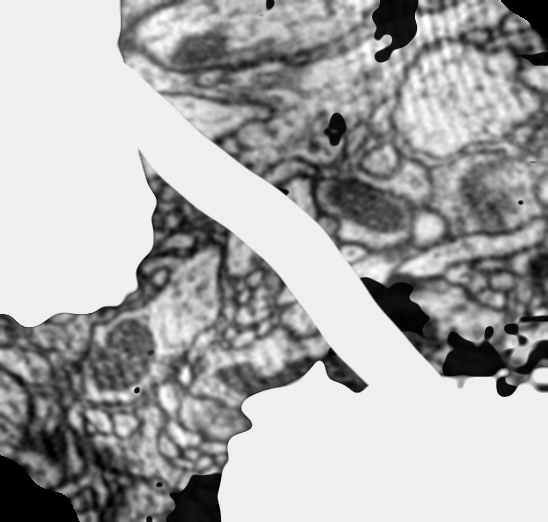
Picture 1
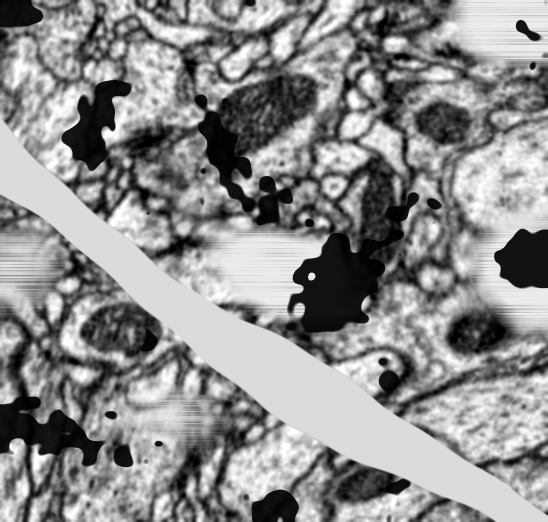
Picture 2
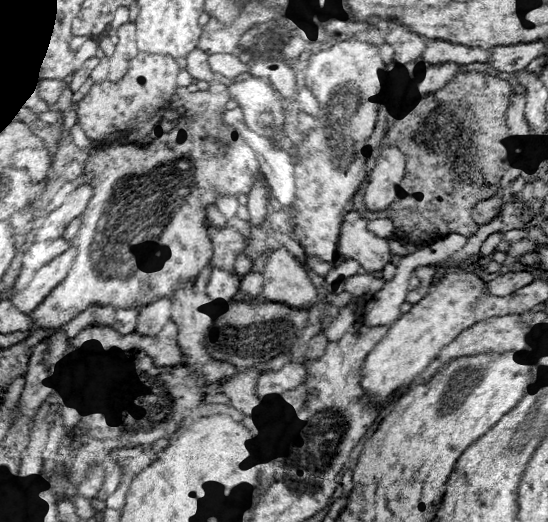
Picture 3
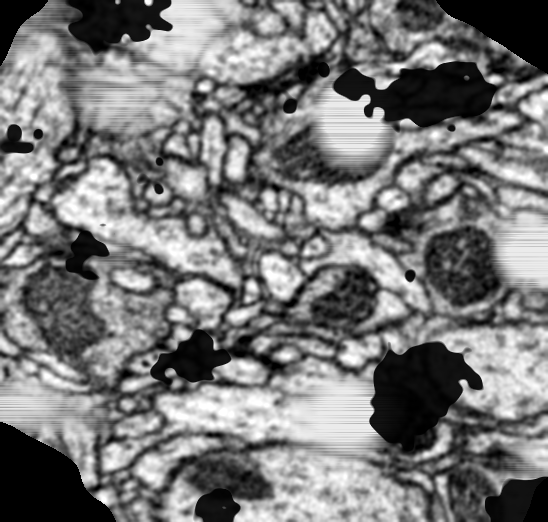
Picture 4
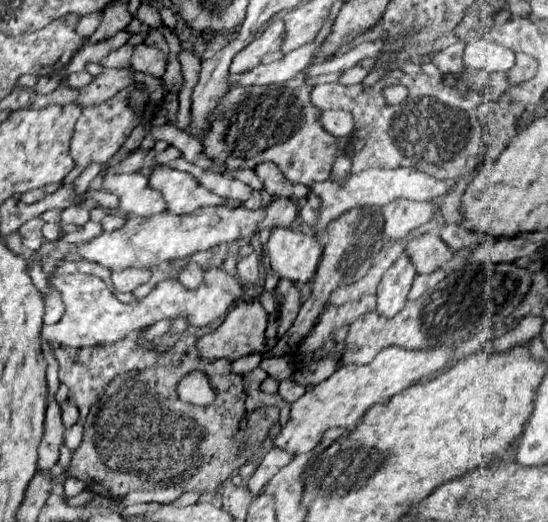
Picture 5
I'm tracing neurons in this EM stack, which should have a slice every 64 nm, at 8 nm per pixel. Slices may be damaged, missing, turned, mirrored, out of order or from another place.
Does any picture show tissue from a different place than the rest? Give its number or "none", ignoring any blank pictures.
none

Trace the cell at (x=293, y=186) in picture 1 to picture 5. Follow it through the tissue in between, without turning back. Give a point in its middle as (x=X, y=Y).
(x=295, y=256)

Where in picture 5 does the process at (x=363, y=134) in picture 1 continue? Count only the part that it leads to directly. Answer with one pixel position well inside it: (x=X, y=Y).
(x=422, y=284)

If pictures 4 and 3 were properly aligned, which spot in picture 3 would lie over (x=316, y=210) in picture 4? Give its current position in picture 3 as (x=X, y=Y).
(x=194, y=252)

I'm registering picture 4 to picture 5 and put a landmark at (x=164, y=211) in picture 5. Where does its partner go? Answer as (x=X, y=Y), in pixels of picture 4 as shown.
(x=217, y=168)

